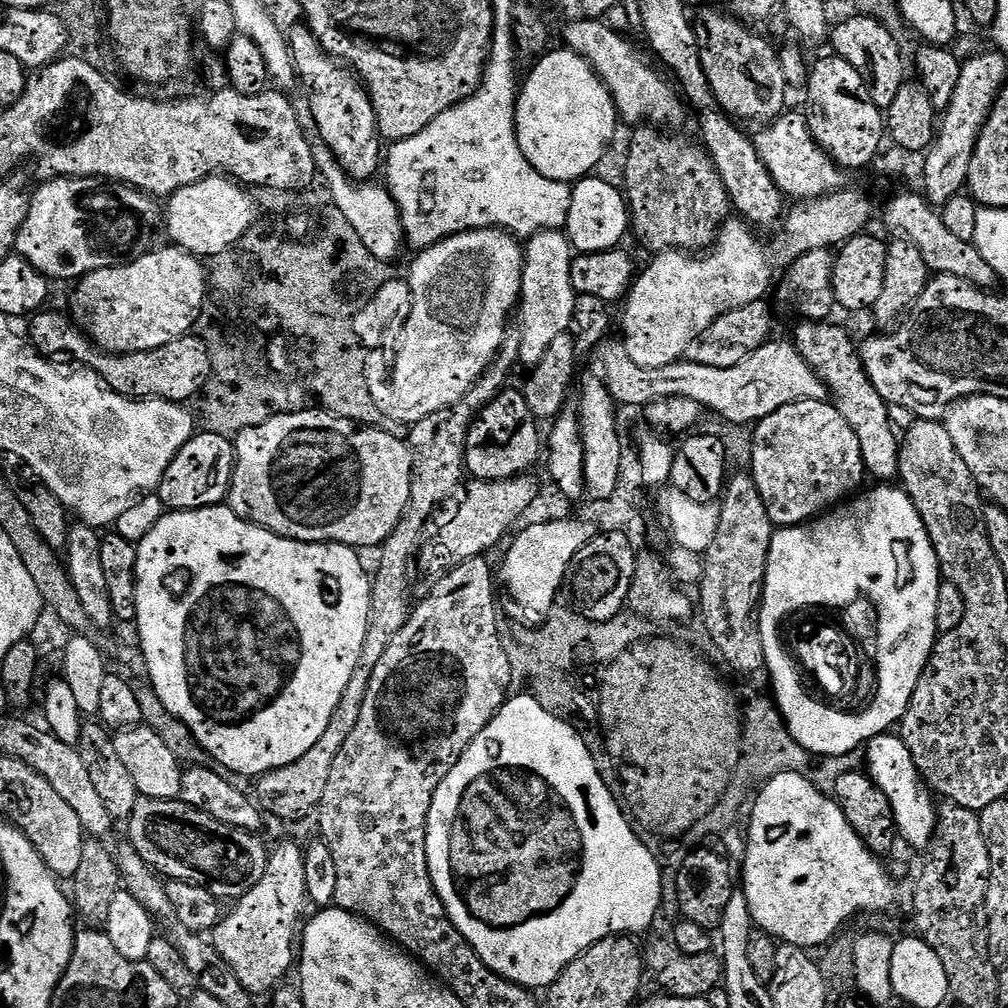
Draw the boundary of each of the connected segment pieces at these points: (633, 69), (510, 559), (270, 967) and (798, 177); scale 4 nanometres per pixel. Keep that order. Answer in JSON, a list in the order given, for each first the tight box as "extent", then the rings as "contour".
[{"extent":[563,19,685,126],"contour":[[[603,19],[569,20],[563,26],[563,43],[571,52],[578,53],[598,73],[600,81],[607,86],[608,92],[612,95],[616,115],[623,123],[625,120],[626,123],[632,124],[631,126],[644,126],[649,122],[659,122],[664,126],[672,126],[668,124],[683,122],[685,101],[678,95],[675,87],[672,89],[660,77],[659,67],[656,69],[648,65],[649,57],[644,57],[627,40],[627,35],[612,29]]]},{"extent":[504,518,598,613],"contour":[[[579,518],[520,528],[511,537],[512,545],[504,556],[504,584],[508,587],[513,602],[520,608],[537,608],[540,612],[551,613],[556,591],[563,580],[565,583],[573,558],[582,550],[582,546],[586,546],[597,534],[598,529],[594,524],[588,524]]]},{"extent":[210,842,306,993],"contour":[[[280,842],[277,848],[271,849],[268,869],[262,882],[258,882],[254,890],[235,901],[233,908],[236,909],[229,916],[227,913],[210,933],[211,942],[218,954],[226,958],[230,970],[238,974],[238,982],[242,982],[248,992],[271,993],[291,968],[293,971],[294,957],[298,952],[300,911],[304,904],[306,905],[304,848],[296,842]]]},{"extent":[755,111,842,201],"contour":[[[785,111],[771,121],[760,133],[755,133],[756,149],[764,165],[770,170],[774,182],[785,197],[793,201],[814,200],[829,192],[838,192],[842,187],[842,169],[820,149],[808,129],[808,117],[803,111]]]}]

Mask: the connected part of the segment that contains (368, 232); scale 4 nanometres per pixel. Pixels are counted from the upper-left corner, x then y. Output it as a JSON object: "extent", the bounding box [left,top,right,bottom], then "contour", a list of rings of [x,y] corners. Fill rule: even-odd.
{"extent":[312,143,406,262],"contour":[[[317,143],[312,149],[314,154],[314,162],[316,163],[316,171],[319,179],[328,183],[328,192],[332,195],[331,203],[338,210],[342,210],[342,214],[346,214],[346,222],[350,222],[350,226],[354,226],[354,234],[358,234],[358,238],[362,238],[362,246],[366,246],[366,250],[370,250],[370,254],[374,254],[382,262],[389,262],[394,259],[400,252],[400,247],[405,247],[406,237],[404,227],[400,221],[400,207],[394,202],[391,192],[387,187],[376,185],[376,182],[357,182],[352,177],[344,173],[344,167],[336,161],[336,156],[325,144]]]}

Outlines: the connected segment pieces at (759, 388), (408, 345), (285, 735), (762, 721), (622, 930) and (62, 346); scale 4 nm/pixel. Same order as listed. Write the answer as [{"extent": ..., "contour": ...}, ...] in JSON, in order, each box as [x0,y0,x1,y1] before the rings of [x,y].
[{"extent":[596,338,830,424],"contour":[[[607,338],[596,349],[602,370],[602,379],[611,392],[614,401],[619,405],[648,407],[654,401],[660,401],[668,397],[686,397],[696,401],[702,408],[710,408],[726,421],[732,424],[759,423],[764,417],[768,417],[774,410],[782,406],[793,404],[796,401],[829,401],[830,393],[824,380],[809,366],[795,348],[793,343],[775,342],[770,340],[742,362],[732,367],[701,366],[688,360],[676,361],[669,366],[642,367],[638,366],[626,351],[621,339]]]},{"extent":[372,228,524,426],"contour":[[[473,228],[470,232],[460,232],[457,236],[447,236],[436,244],[430,245],[419,253],[420,256],[412,264],[412,273],[406,276],[410,290],[412,291],[412,307],[408,309],[408,315],[403,321],[404,333],[400,336],[400,349],[396,352],[396,365],[392,368],[392,377],[389,380],[375,381],[372,384],[372,393],[378,402],[378,406],[388,416],[389,421],[396,420],[403,426],[416,424],[422,418],[434,414],[438,410],[446,410],[457,404],[463,396],[478,382],[478,378],[492,365],[493,360],[500,354],[500,347],[504,345],[505,336],[509,335],[508,319],[513,319],[520,302],[520,287],[522,286],[522,274],[524,273],[524,248],[521,241],[512,233],[502,228]]]},{"extent":[134,506,373,778],"contour":[[[217,506],[200,508],[196,512],[165,511],[164,516],[136,544],[136,619],[134,627],[140,631],[138,649],[145,656],[147,681],[157,692],[166,710],[180,719],[192,732],[194,739],[213,761],[230,771],[249,778],[259,778],[265,772],[298,762],[330,726],[330,714],[342,702],[342,693],[350,683],[350,674],[358,666],[362,642],[366,642],[368,619],[372,609],[373,577],[360,561],[361,553],[345,544],[307,544],[282,538],[270,530],[260,528],[249,520],[238,518],[231,508]]]},{"extent":[694,699,867,842],"contour":[[[745,699],[742,706],[745,714],[738,720],[741,738],[736,743],[736,764],[732,764],[732,772],[728,772],[728,784],[724,784],[724,792],[716,796],[716,804],[712,804],[712,808],[708,808],[708,812],[704,812],[704,816],[700,816],[696,823],[694,836],[697,836],[700,842],[707,841],[704,840],[707,836],[716,836],[719,832],[726,831],[739,818],[744,803],[746,808],[753,793],[778,774],[802,773],[807,775],[819,792],[833,795],[839,778],[842,778],[843,774],[859,771],[867,761],[867,749],[863,747],[848,751],[846,755],[821,757],[814,762],[812,754],[788,732],[780,709],[771,699],[758,704]]]},{"extent":[426,695,664,990],"contour":[[[516,695],[505,700],[504,705],[496,711],[496,717],[484,727],[482,734],[474,738],[454,770],[450,770],[442,786],[438,786],[428,815],[426,854],[430,878],[434,882],[438,898],[442,898],[454,926],[468,939],[482,962],[486,962],[486,966],[490,966],[490,970],[499,976],[505,976],[510,982],[526,989],[547,990],[567,964],[574,962],[574,958],[581,956],[602,938],[646,931],[656,920],[656,911],[664,896],[664,880],[660,877],[660,864],[656,861],[655,854],[636,837],[637,829],[630,823],[620,801],[601,778],[598,766],[580,733],[565,720],[554,718],[554,714],[548,713],[533,696]]]},{"extent":[26,310,212,404],"contour":[[[41,310],[27,321],[28,332],[26,331],[26,336],[32,347],[45,358],[56,358],[59,352],[69,352],[76,359],[77,365],[91,366],[115,392],[123,396],[137,400],[168,400],[172,404],[184,404],[189,402],[188,400],[194,398],[196,400],[203,393],[207,380],[211,376],[212,364],[208,345],[195,334],[183,336],[166,346],[158,346],[158,350],[150,350],[149,352],[131,352],[121,356],[98,354],[92,341],[84,335],[81,329],[76,327],[75,323],[65,313],[64,317],[60,312],[48,311]]]}]

